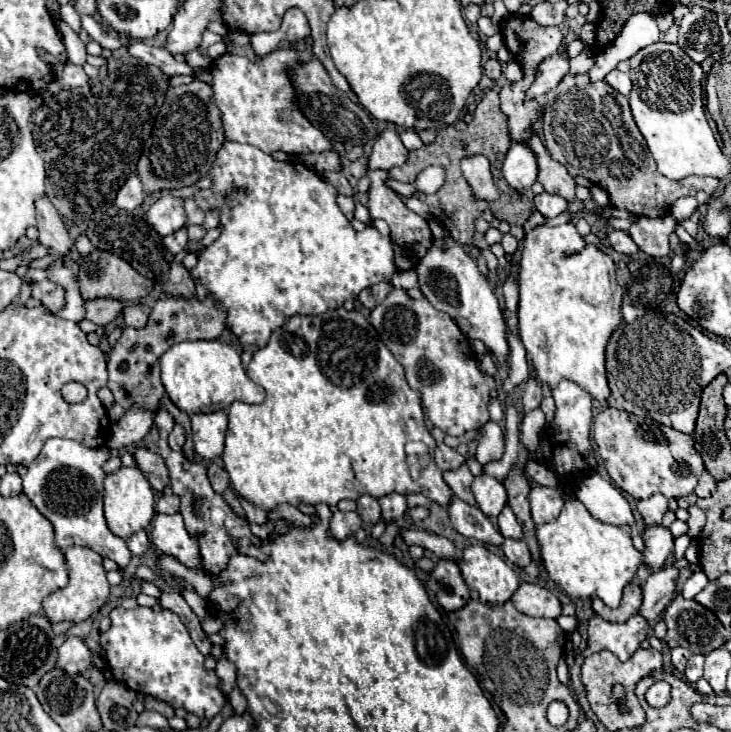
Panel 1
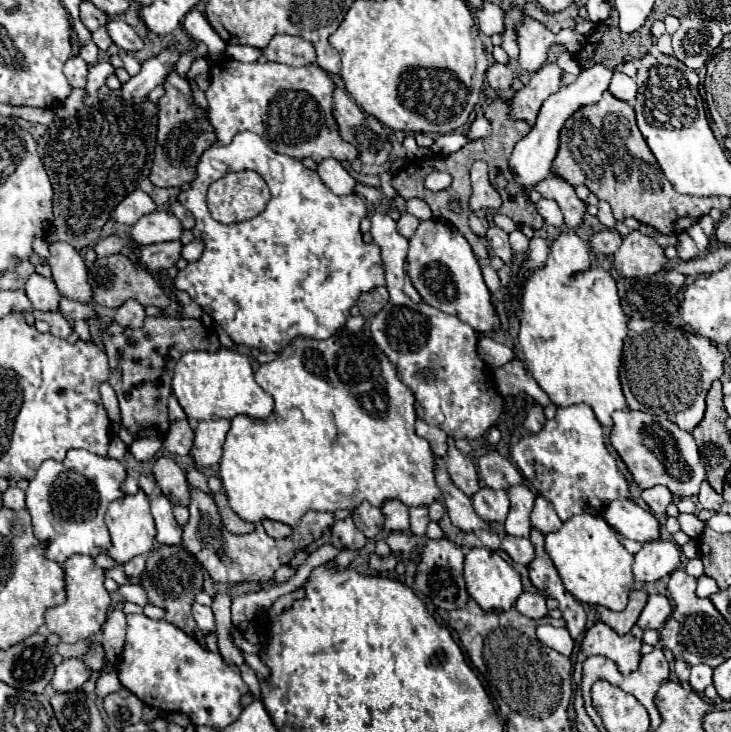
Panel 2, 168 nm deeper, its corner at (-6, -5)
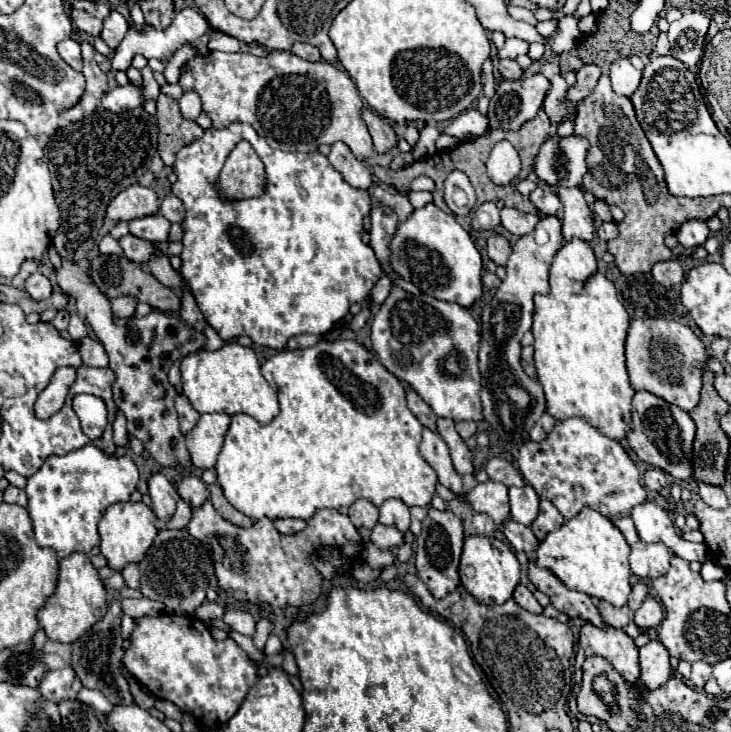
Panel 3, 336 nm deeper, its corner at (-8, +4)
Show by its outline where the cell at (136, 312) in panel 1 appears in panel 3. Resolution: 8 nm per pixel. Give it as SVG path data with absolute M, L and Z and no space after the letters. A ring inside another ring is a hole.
M117 297L117 299L111 299L111 309L113 309L115 317L133 317L135 305L137 305L135 297Z

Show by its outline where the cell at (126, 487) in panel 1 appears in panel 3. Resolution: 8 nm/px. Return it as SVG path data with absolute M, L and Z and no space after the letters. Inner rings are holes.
M115 503L107 509L99 523L99 535L101 535L101 555L107 559L107 565L113 571L123 571L129 563L139 563L147 549L151 547L151 541L157 535L157 517L145 503Z

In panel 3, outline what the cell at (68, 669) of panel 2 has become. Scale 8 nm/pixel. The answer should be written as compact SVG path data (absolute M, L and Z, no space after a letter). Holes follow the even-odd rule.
M67 665L63 669L59 669L59 671L47 671L43 675L43 681L39 683L37 689L39 689L43 699L59 703L59 701L71 697L71 683L73 683L73 679L75 679L75 673Z

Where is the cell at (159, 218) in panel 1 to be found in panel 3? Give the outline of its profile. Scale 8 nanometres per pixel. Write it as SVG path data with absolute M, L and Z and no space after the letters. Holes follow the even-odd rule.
M151 215L151 217L133 219L129 223L129 227L131 227L131 233L135 237L141 237L141 239L155 243L155 245L165 245L171 223L163 221L163 217L159 217L159 215Z

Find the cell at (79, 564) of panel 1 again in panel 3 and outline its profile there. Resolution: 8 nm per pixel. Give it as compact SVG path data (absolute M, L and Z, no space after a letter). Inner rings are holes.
M73 553L71 557L65 557L59 561L59 583L55 593L47 599L45 607L39 609L37 619L41 629L47 633L51 641L61 641L61 643L73 643L77 641L95 621L103 617L101 611L107 605L107 593L105 587L101 585L101 577L97 569L91 565L89 557L85 553Z

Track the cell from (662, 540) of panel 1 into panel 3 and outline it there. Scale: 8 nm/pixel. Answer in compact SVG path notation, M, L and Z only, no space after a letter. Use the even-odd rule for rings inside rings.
M637 541L631 545L629 565L633 575L641 579L657 579L667 573L669 569L671 551L663 543L645 543Z

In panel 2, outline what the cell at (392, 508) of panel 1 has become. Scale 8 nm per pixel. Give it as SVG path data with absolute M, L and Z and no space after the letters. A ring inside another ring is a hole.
M389 500L381 510L385 514L385 530L409 532L409 508L401 500Z

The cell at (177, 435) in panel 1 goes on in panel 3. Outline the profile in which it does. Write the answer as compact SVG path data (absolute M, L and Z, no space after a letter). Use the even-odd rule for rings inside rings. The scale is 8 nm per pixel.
M185 395L177 397L177 413L179 413L179 425L181 425L183 433L189 433L199 421L199 413L191 407L191 403Z

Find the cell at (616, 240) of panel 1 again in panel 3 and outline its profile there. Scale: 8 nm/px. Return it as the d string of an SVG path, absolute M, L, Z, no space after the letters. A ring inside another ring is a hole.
M601 223L597 229L597 235L601 241L609 241L617 237L617 225L615 223Z

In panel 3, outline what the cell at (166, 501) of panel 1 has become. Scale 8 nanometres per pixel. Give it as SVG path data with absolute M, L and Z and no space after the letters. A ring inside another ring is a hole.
M177 501L177 507L175 507L175 513L171 515L171 519L165 523L167 529L185 529L191 521L191 507L185 503L185 501Z

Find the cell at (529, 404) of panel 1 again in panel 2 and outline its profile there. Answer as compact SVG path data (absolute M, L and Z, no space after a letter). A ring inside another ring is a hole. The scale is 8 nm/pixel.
M531 406L529 412L527 412L527 418L525 418L523 426L525 426L529 432L537 432L537 430L541 430L543 424L545 424L543 406Z

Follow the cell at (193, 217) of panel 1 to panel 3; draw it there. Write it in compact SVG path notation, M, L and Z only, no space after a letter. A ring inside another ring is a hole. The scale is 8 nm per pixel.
M167 195L159 205L159 215L163 215L169 223L181 223L183 221L183 203L175 195Z

